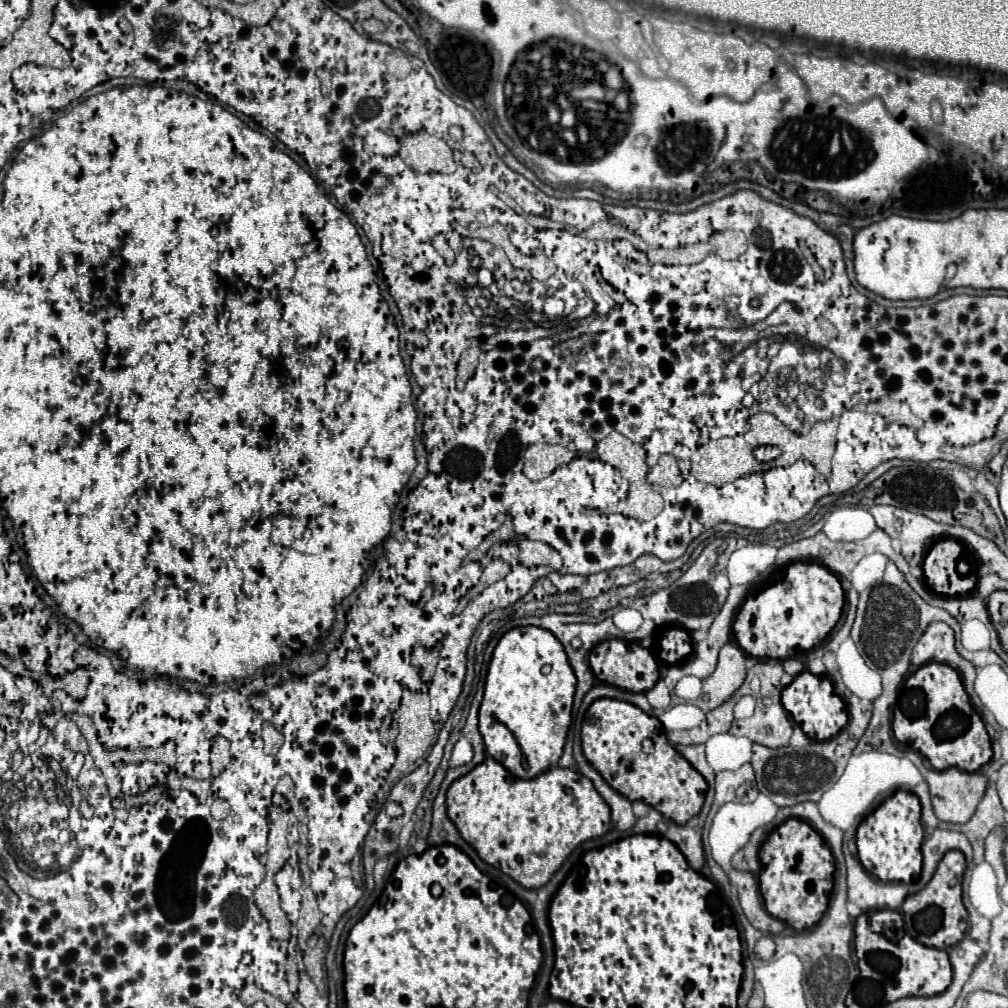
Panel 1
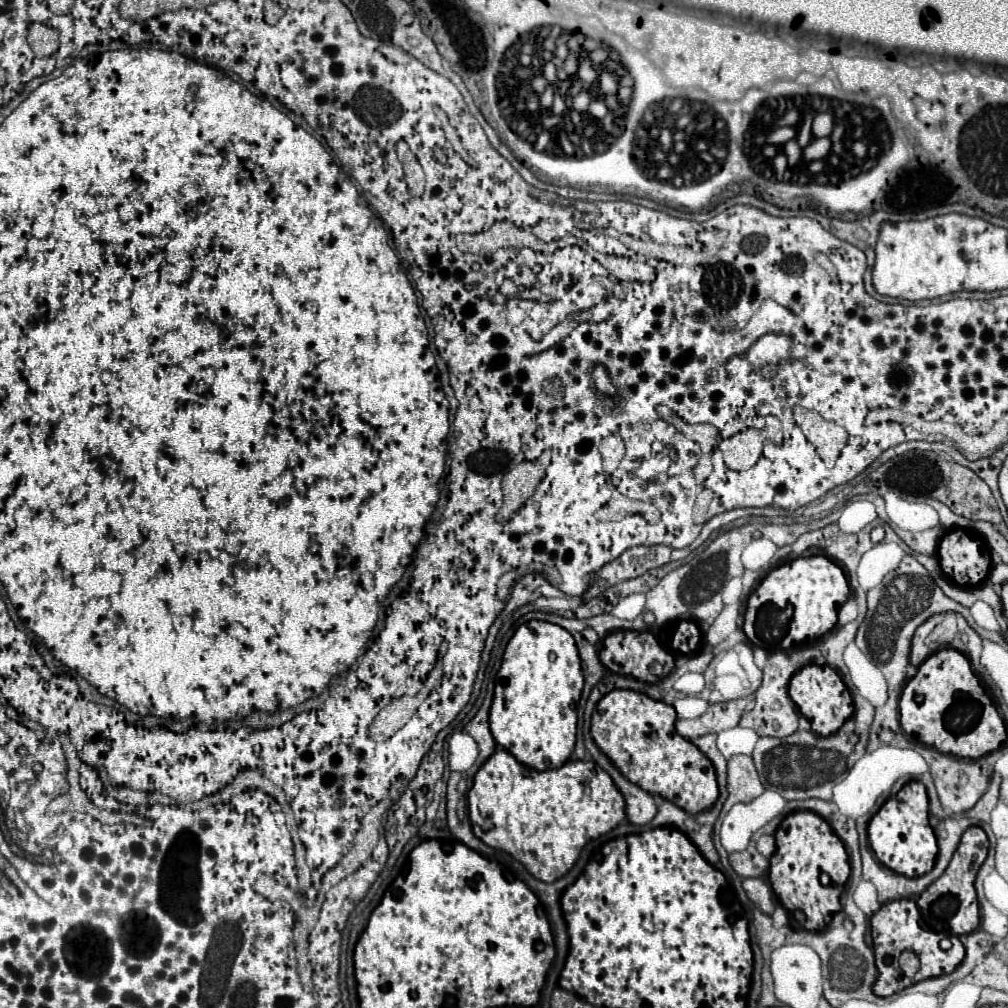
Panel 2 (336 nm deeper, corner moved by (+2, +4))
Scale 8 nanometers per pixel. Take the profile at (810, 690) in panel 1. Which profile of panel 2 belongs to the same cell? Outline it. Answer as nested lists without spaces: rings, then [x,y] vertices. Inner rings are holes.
[[[808,664],[798,670],[790,680],[790,698],[798,706],[800,714],[812,724],[812,730],[820,736],[834,734],[854,714],[854,704],[848,688],[844,686],[836,670],[832,670],[830,666]]]

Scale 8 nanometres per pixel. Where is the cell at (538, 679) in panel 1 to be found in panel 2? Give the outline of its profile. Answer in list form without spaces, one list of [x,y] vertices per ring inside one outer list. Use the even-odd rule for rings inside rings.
[[[530,620],[510,638],[496,676],[490,706],[490,730],[506,752],[532,770],[562,766],[576,742],[576,706],[584,678],[574,638],[560,626]]]

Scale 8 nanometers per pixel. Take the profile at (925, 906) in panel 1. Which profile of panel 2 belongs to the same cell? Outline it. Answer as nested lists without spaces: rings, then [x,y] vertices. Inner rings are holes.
[[[972,826],[968,828],[958,844],[958,850],[954,852],[948,868],[944,874],[932,882],[918,898],[918,908],[922,914],[922,920],[936,932],[944,934],[970,934],[972,930],[978,928],[980,924],[980,914],[978,914],[978,900],[976,900],[976,890],[974,890],[974,878],[980,866],[984,864],[988,854],[988,838],[982,828]]]

